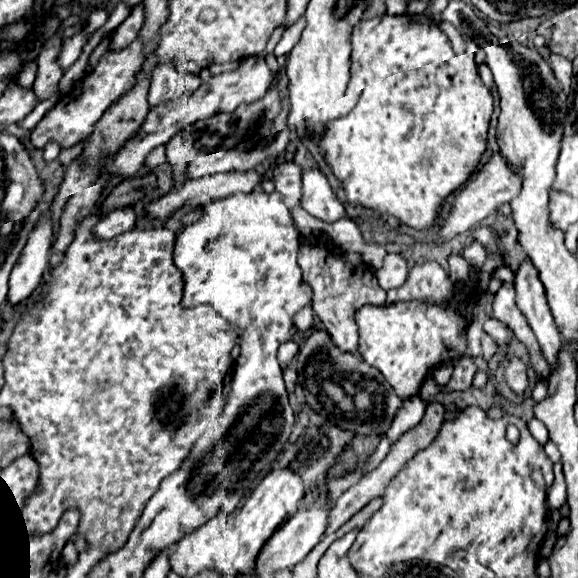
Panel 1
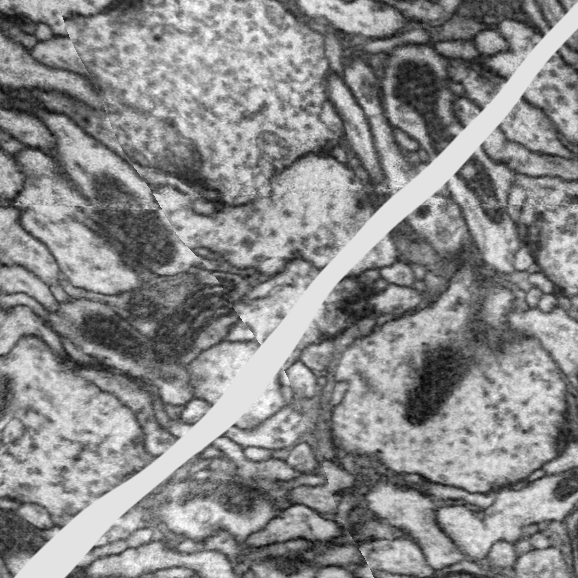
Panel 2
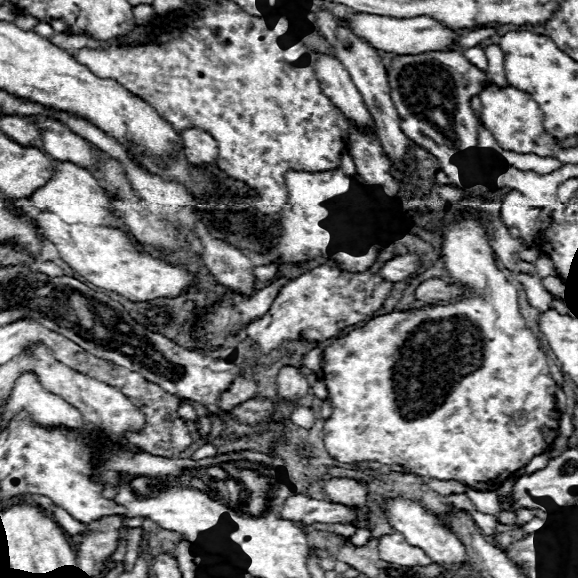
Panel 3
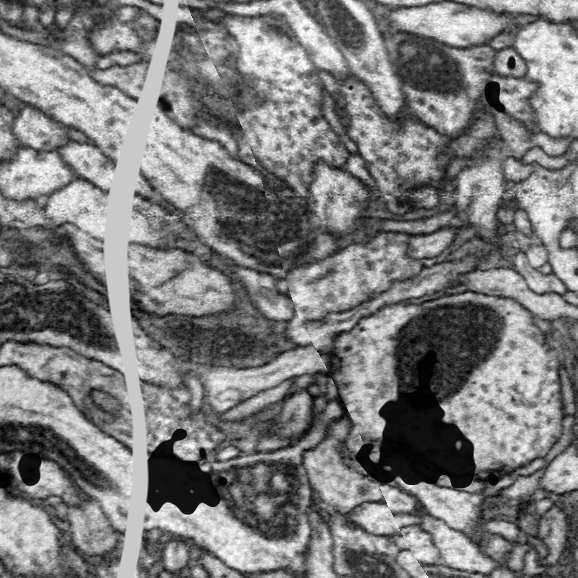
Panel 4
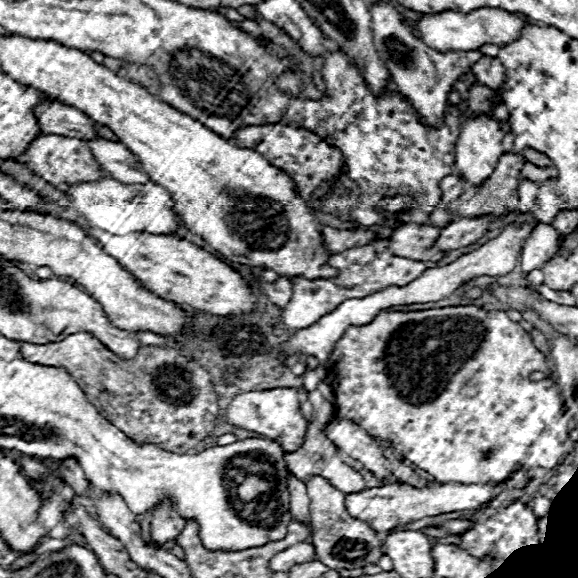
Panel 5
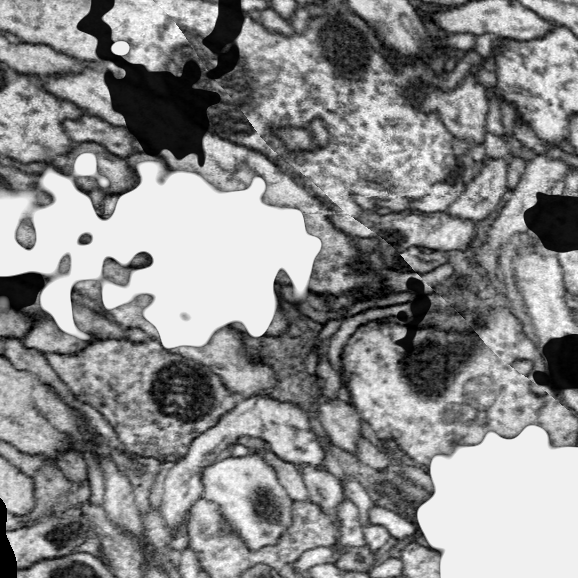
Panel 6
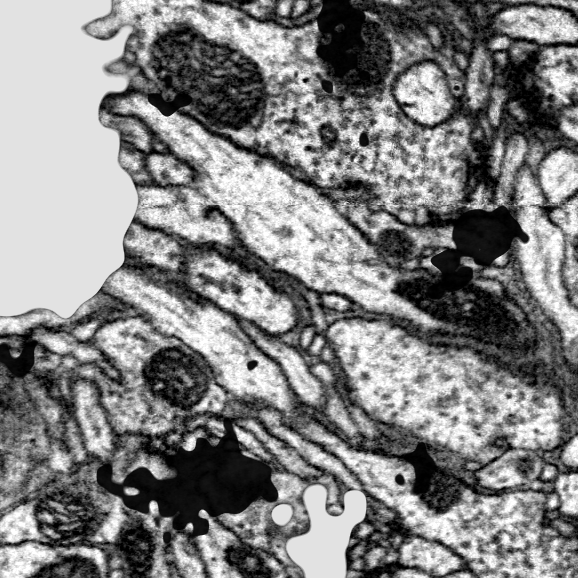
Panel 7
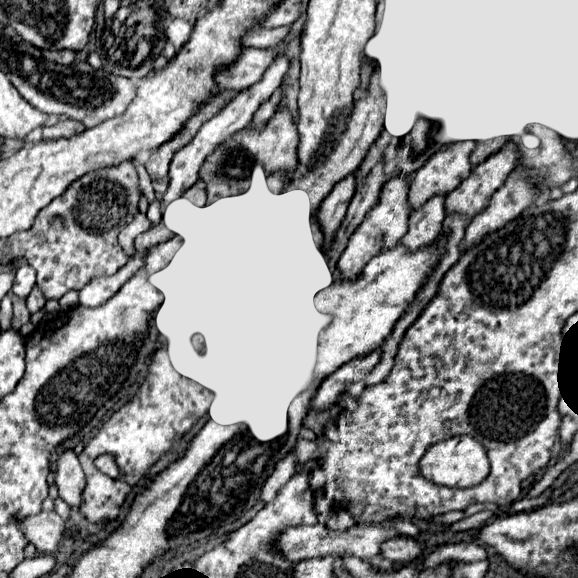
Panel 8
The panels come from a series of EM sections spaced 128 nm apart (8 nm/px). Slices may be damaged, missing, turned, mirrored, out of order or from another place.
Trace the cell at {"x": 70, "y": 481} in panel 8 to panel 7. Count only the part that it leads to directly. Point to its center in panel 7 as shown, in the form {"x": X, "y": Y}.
{"x": 516, "y": 468}

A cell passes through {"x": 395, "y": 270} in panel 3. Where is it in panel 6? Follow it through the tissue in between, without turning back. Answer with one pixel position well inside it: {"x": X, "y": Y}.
{"x": 481, "y": 198}

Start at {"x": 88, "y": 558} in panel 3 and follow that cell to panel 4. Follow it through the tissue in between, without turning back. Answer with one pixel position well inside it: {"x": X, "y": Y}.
{"x": 92, "y": 535}

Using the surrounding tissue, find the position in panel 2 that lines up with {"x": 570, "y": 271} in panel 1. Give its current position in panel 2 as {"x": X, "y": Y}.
{"x": 299, "y": 574}

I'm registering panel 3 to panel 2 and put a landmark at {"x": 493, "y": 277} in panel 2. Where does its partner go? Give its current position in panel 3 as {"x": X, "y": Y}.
{"x": 489, "y": 277}

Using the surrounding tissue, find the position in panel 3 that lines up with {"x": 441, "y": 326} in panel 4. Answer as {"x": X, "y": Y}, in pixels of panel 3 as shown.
{"x": 430, "y": 335}

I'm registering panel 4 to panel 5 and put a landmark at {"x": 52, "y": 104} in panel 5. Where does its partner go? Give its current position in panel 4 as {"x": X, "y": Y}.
{"x": 48, "y": 114}

